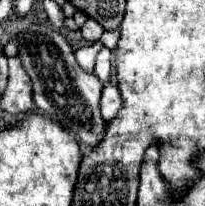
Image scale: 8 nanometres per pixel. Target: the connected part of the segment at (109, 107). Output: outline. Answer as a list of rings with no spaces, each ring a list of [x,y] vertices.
[[[105,85],[101,95],[101,117],[105,117],[105,121],[111,121],[119,109],[121,109],[119,89],[115,85]]]

